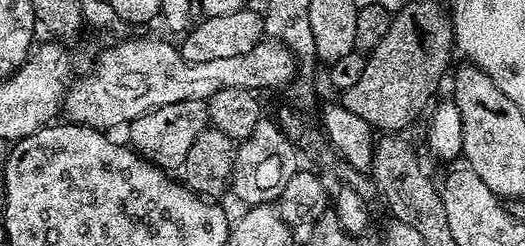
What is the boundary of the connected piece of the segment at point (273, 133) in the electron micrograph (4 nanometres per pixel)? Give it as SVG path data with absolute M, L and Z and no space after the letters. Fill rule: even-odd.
M263 120L252 128L248 137L237 143L234 152L234 167L230 177L229 193L235 194L247 207L264 206L277 203L282 195L282 187L292 180L292 176L300 168L299 151L290 137L282 131L282 127L274 120Z

